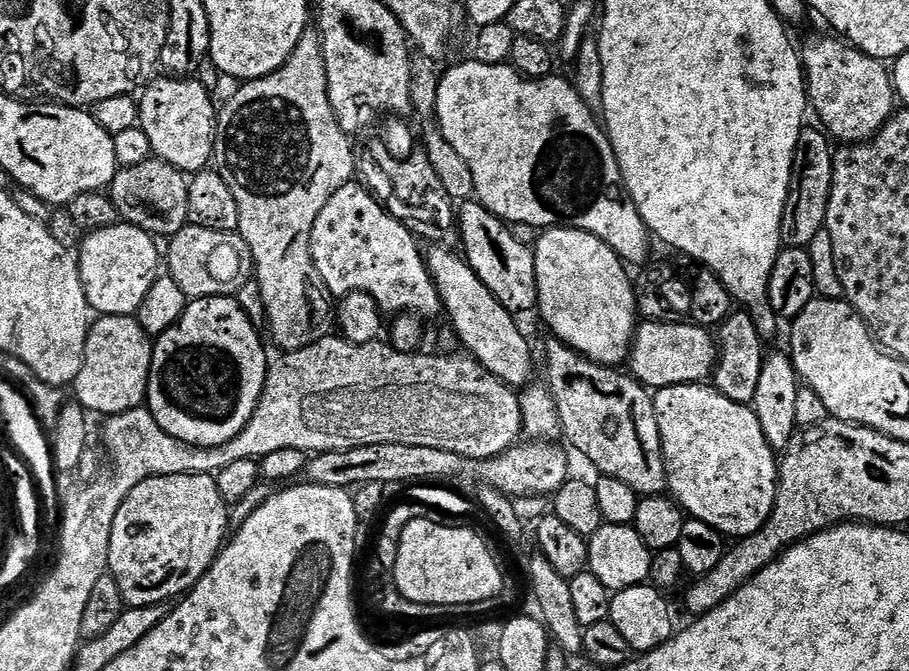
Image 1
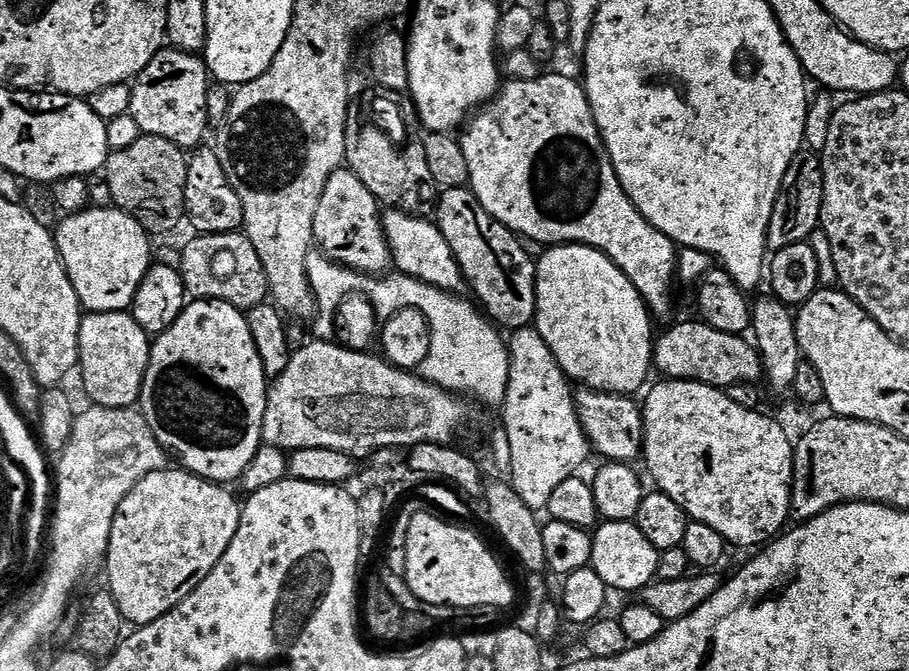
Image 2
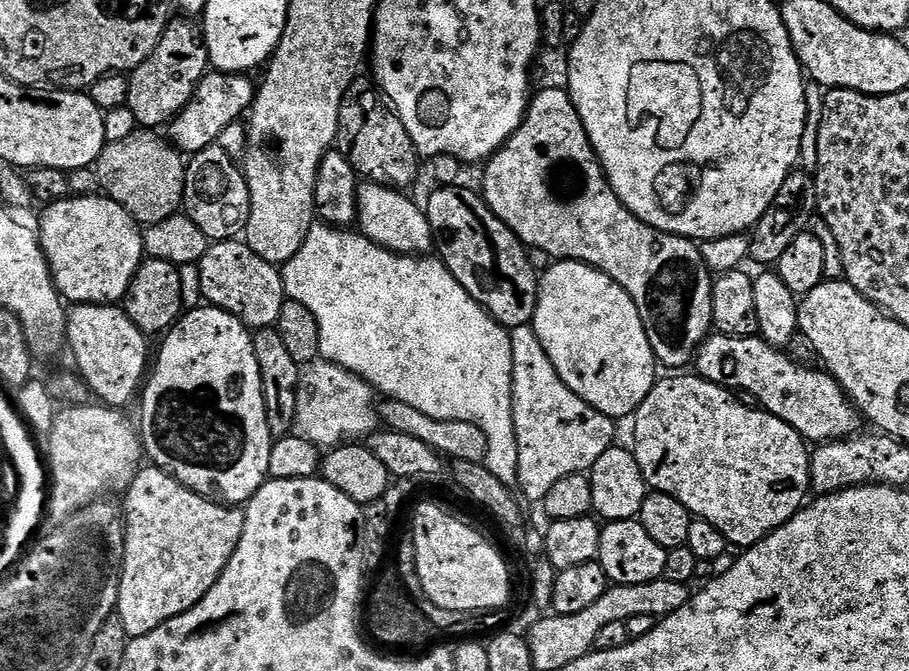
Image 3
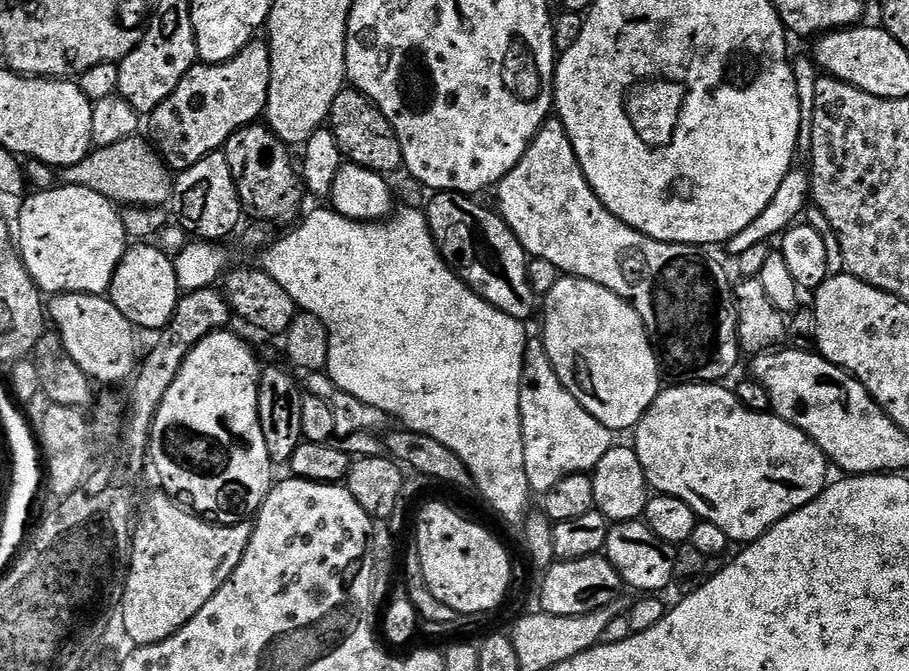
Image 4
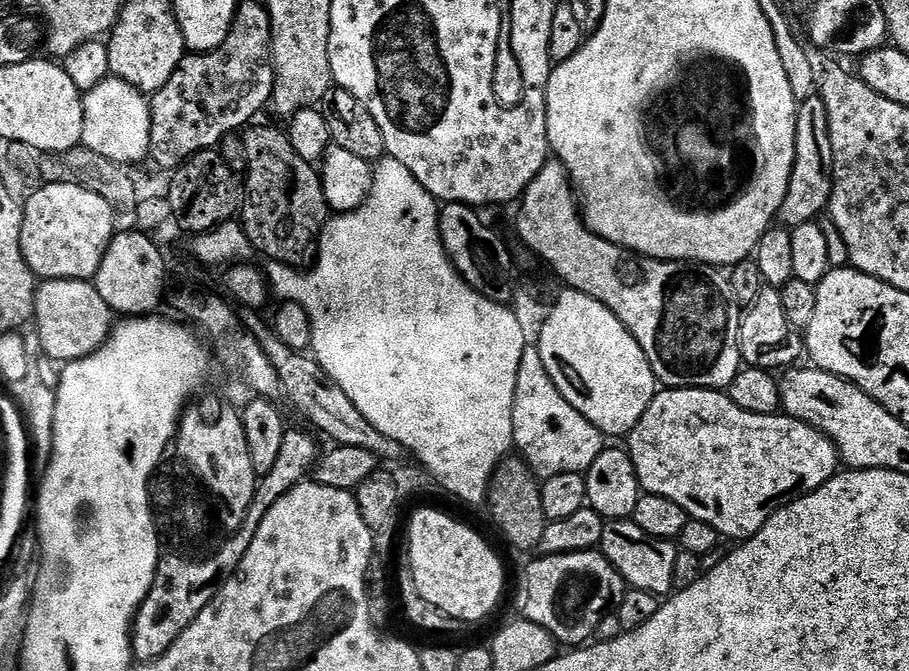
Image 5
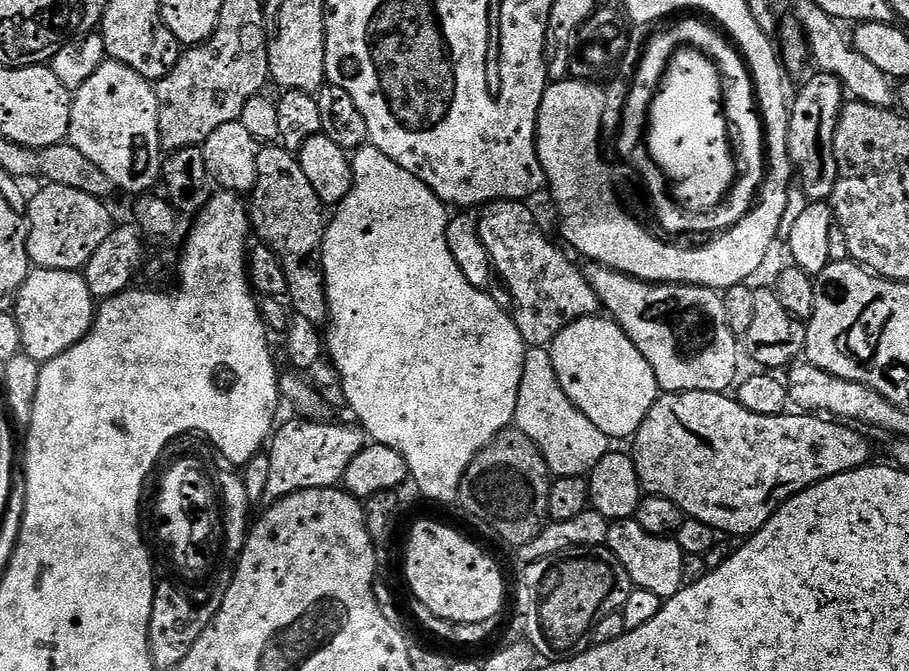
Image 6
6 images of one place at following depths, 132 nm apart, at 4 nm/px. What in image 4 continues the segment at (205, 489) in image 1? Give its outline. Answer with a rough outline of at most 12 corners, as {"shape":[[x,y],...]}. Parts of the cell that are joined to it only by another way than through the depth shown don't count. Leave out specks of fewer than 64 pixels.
{"shape":[[163,490],[130,532],[118,616],[170,638],[234,574],[253,525]]}

